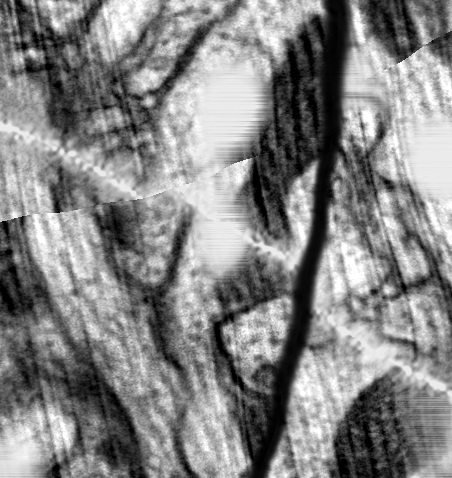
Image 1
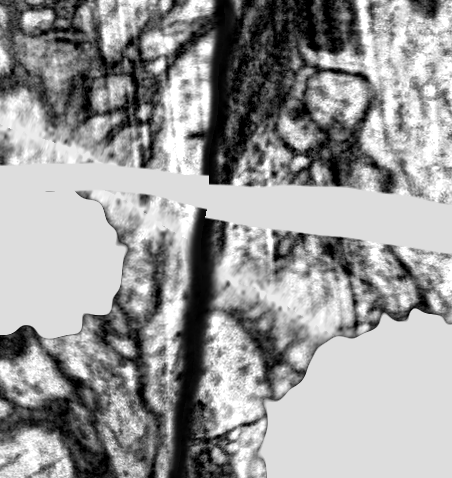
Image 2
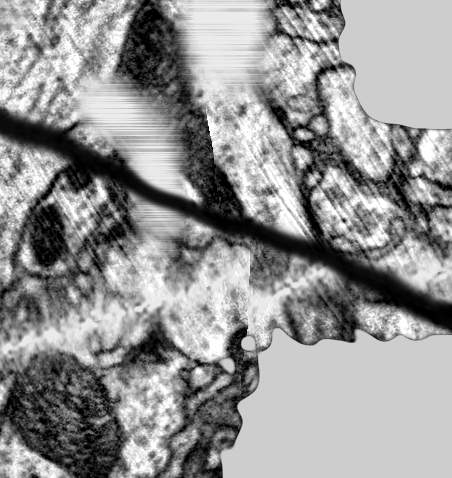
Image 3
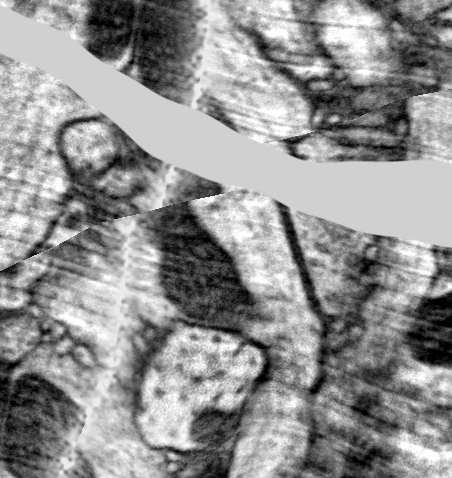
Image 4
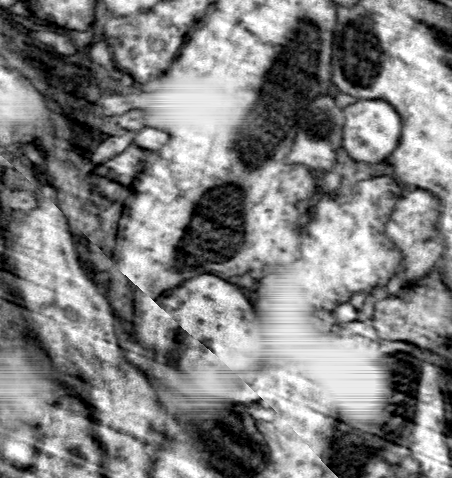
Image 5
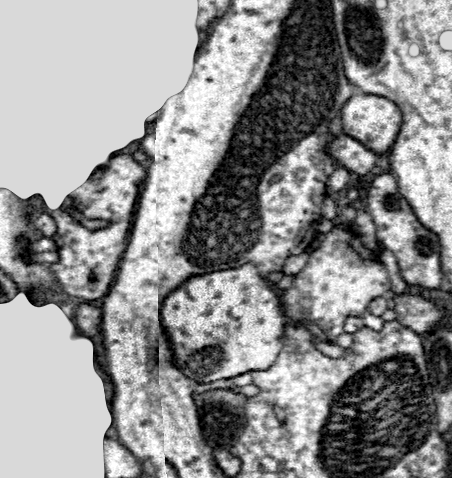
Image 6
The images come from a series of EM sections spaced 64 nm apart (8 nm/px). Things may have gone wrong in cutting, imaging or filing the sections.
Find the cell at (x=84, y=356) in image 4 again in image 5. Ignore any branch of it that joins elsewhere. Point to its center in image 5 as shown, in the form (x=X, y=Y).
(x=322, y=322)

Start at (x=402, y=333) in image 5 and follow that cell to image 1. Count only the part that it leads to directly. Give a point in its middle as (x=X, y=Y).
(x=425, y=316)

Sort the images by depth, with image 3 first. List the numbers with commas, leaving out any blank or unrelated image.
3, 6, 4, 2, 1, 5

